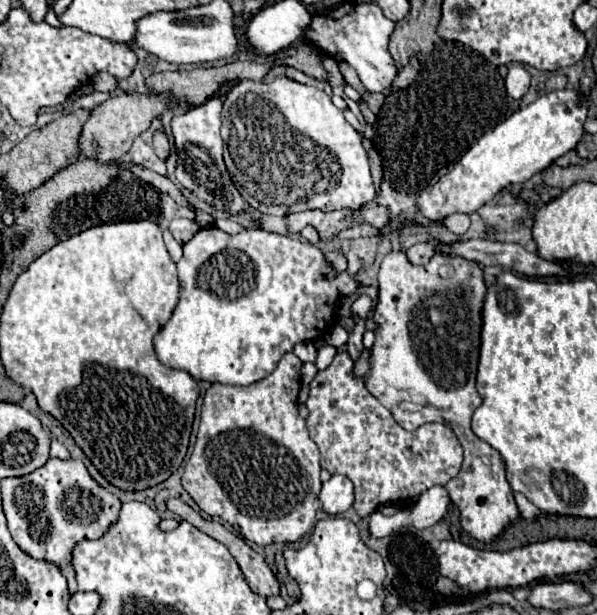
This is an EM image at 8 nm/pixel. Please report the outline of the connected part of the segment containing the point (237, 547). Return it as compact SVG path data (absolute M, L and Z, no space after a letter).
M169 498L167 508L171 512L179 514L189 524L193 524L195 528L199 528L201 532L205 532L207 536L225 544L227 550L231 552L231 556L237 560L239 568L243 570L253 592L257 592L259 596L265 596L265 598L267 596L279 596L277 576L265 564L263 556L259 556L255 550L251 550L243 538L239 538L237 534L233 534L231 530L227 530L223 524L219 524L215 520L205 520L199 512L195 512L191 506L187 506L185 502L181 502L177 498Z

